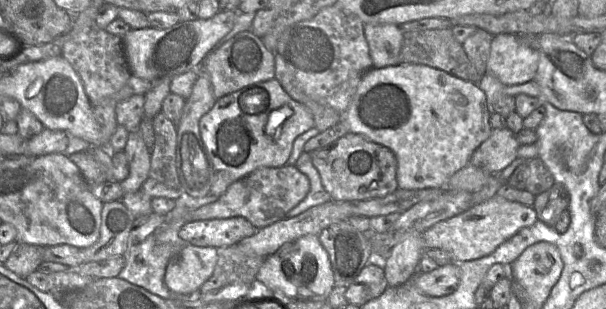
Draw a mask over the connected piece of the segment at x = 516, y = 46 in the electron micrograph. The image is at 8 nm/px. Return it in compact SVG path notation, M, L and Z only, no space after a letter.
M494 35L487 61L487 72L505 85L518 85L535 78L539 54L522 36Z

